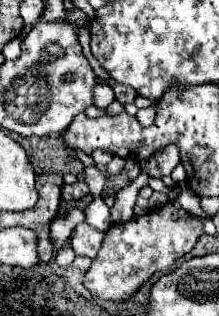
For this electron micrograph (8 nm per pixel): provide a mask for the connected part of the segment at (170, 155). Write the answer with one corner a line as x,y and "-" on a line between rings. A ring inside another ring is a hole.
168,144
166,148
160,148
156,152
156,160
158,160
158,166
162,170
164,176
170,176
170,172
178,166
180,162
180,152
178,152
178,146
172,146

